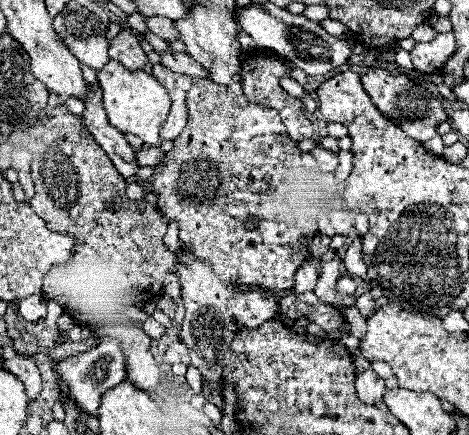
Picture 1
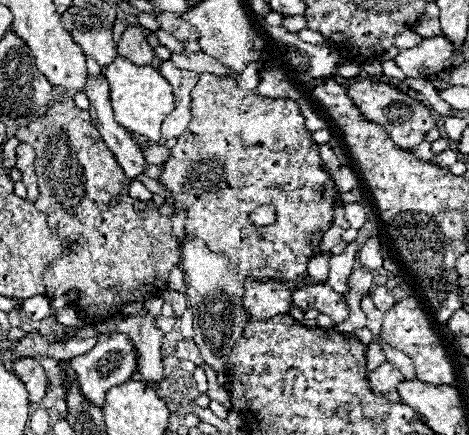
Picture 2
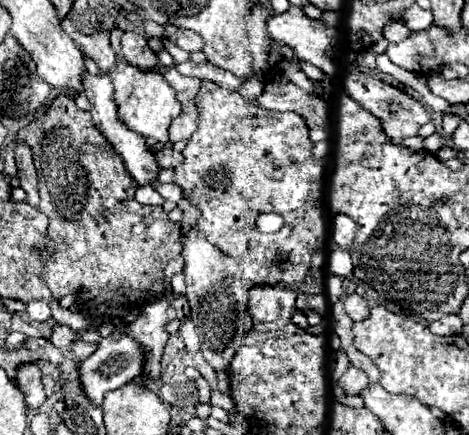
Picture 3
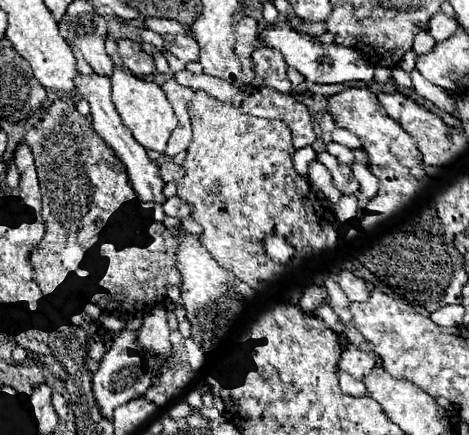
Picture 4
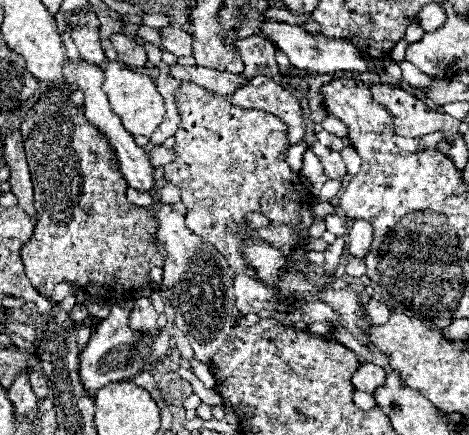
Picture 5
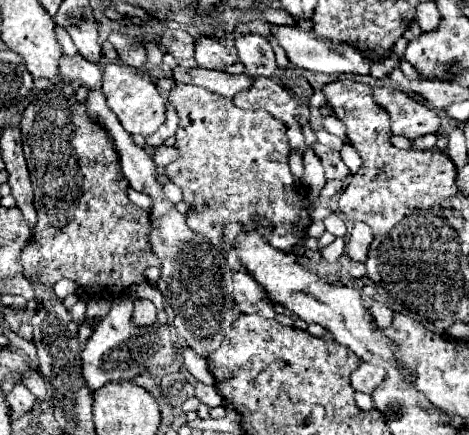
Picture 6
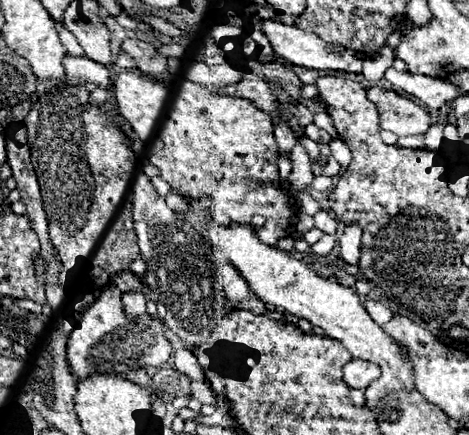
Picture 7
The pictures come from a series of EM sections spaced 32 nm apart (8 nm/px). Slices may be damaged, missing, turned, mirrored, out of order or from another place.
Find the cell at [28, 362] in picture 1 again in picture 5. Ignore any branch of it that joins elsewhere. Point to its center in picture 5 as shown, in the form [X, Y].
[22, 397]

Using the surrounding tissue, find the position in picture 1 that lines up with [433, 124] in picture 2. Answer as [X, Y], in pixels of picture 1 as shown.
[443, 119]

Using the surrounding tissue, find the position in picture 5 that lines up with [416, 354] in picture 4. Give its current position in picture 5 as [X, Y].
[428, 368]

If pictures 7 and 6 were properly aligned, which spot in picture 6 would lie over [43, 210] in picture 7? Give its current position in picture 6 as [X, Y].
[33, 205]

